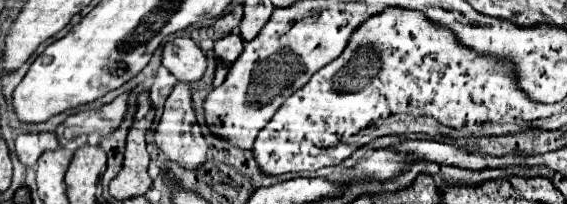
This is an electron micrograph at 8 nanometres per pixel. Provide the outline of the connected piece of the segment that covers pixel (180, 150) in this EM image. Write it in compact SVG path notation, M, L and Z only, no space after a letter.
M177 84L171 96L165 102L165 112L155 128L155 144L159 150L173 162L177 162L185 170L197 170L207 162L207 144L201 136L201 126L195 122L195 112L191 106L191 92L187 84Z

